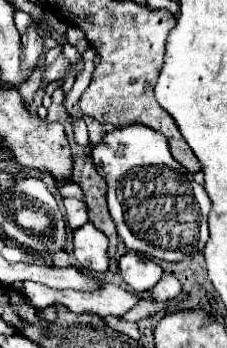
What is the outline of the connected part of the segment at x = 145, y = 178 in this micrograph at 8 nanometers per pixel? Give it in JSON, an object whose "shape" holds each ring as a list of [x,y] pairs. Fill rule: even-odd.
{"shape":[[[128,125],[114,129],[104,135],[102,143],[92,149],[92,161],[96,171],[106,181],[106,201],[110,217],[116,225],[118,237],[130,251],[142,253],[150,259],[162,261],[180,261],[186,255],[194,255],[204,249],[208,241],[208,213],[210,197],[202,185],[198,185],[192,175],[170,155],[168,141],[164,135],[148,129],[146,125]]]}

